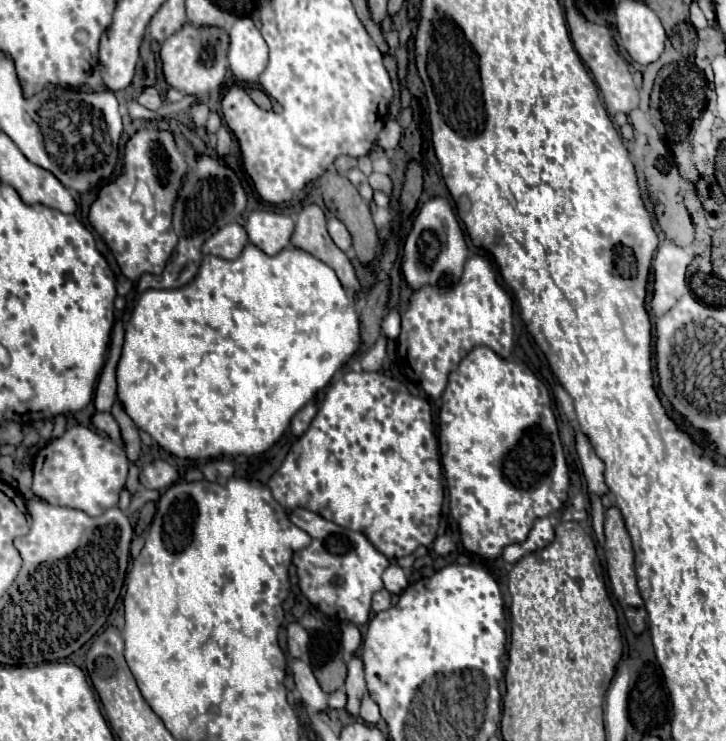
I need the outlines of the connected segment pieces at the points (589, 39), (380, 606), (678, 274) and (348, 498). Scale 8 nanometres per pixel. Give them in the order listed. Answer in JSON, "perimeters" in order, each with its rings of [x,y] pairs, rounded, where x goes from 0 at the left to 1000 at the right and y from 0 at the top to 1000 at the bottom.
{"perimeters":[[[[781,9],[778,23],[781,23],[781,34],[787,42],[789,61],[798,72],[798,77],[803,80],[803,85],[817,99],[817,107],[820,107],[820,112],[831,128],[831,136],[833,136],[839,155],[847,155],[853,150],[858,150],[858,152],[872,150],[880,142],[880,123],[872,115],[872,101],[866,96],[866,85],[847,66],[847,58],[844,58],[839,39],[833,34],[822,34],[817,28],[806,26],[792,9]]],[[[525,795],[514,803],[514,825],[522,827],[522,825],[530,825],[539,819],[539,800],[533,795]]],[[[921,323],[908,328],[908,336],[899,347],[899,368],[902,368],[902,395],[899,395],[899,425],[910,425],[921,420],[938,398],[949,393],[946,387],[946,358],[955,350],[952,333],[935,333]]],[[[481,501],[481,503],[472,503],[470,509],[464,509],[453,520],[453,525],[448,530],[448,536],[445,536],[445,541],[442,541],[442,547],[437,552],[437,560],[431,563],[423,584],[417,584],[401,601],[393,622],[371,644],[368,655],[371,655],[373,665],[376,665],[376,671],[379,671],[379,676],[387,684],[393,684],[393,687],[417,684],[417,687],[426,687],[431,692],[442,692],[442,698],[448,698],[448,700],[470,709],[470,711],[478,711],[478,714],[486,714],[486,717],[497,717],[536,754],[552,754],[558,749],[566,749],[580,735],[591,738],[599,730],[599,719],[602,719],[602,711],[605,711],[605,698],[607,698],[607,687],[610,687],[610,676],[613,676],[610,638],[607,638],[607,622],[605,622],[605,601],[602,601],[599,584],[596,584],[596,592],[594,592],[594,549],[591,549],[591,544],[583,536],[566,533],[552,514],[530,509],[528,503],[508,503],[508,501],[497,501],[497,503]]]]}

